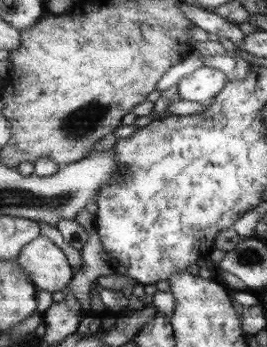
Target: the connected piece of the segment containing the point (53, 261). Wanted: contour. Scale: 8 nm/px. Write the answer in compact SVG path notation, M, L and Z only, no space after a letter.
M39 236L25 246L16 261L39 287L47 292L67 289L74 280L74 269L65 251L46 236Z

